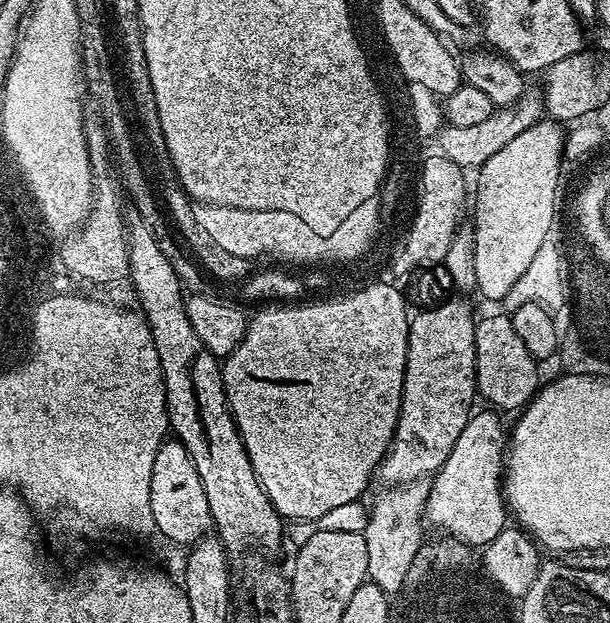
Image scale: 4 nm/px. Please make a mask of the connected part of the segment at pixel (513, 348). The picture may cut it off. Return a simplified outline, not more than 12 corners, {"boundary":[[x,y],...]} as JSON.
{"boundary":[[511,316],[476,323],[476,392],[520,411],[541,388]]}

